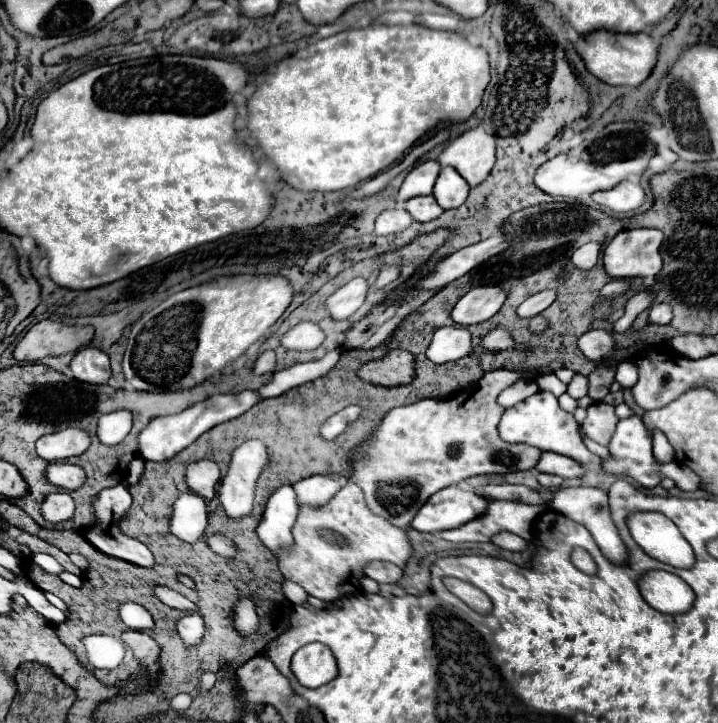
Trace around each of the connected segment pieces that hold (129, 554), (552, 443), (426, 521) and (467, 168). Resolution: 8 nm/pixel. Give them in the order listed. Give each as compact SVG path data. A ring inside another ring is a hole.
M114 485L110 489L100 491L92 499L94 523L84 531L84 539L88 543L92 543L98 551L102 551L104 555L110 555L110 557L116 557L116 559L122 559L122 561L128 561L128 563L134 563L134 565L140 565L140 567L152 567L154 565L154 557L152 557L150 549L146 545L142 545L140 541L132 539L130 535L126 535L120 529L120 521L128 513L130 505L132 505L132 497L130 497L130 493L128 493L128 489L124 485Z
M538 391L536 395L528 397L526 401L518 403L516 407L506 409L502 421L500 421L500 437L508 443L528 443L534 445L542 451L554 451L566 457L572 457L576 461L580 461L588 471L596 471L596 473L604 473L600 469L600 457L590 453L578 433L578 423L574 421L574 417L566 411L562 411L558 407L558 401L552 393L548 391Z
M446 487L438 493L434 493L416 513L410 527L422 533L434 533L444 529L454 529L456 525L462 525L464 521L470 521L484 509L484 497L462 491L456 487Z
M482 125L468 129L450 141L438 157L438 163L442 167L454 167L470 187L478 185L490 175L494 161L494 137L488 135Z

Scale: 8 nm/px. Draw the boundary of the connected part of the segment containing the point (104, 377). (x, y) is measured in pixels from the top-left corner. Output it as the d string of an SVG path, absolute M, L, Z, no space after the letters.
M96 347L80 349L70 363L70 371L74 379L84 383L94 383L94 385L108 383L108 379L112 377L108 355Z

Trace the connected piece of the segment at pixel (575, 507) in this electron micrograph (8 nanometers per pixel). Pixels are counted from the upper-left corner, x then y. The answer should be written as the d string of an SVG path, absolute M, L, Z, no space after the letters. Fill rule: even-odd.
M560 487L556 491L550 493L550 507L558 513L562 513L564 517L584 525L590 533L592 533L592 539L596 541L596 545L600 547L602 555L612 561L614 565L624 565L628 561L628 549L624 545L624 541L620 539L618 535L618 529L610 517L610 503L608 503L608 493L602 491L602 489L596 489L596 487ZM614 559L624 559L622 563L614 561Z

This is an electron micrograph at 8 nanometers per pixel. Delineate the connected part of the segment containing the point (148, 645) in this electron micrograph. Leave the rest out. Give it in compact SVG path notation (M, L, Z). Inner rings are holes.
M124 631L124 643L128 641L128 647L134 651L134 657L144 663L150 671L158 673L158 655L160 645L142 631Z

